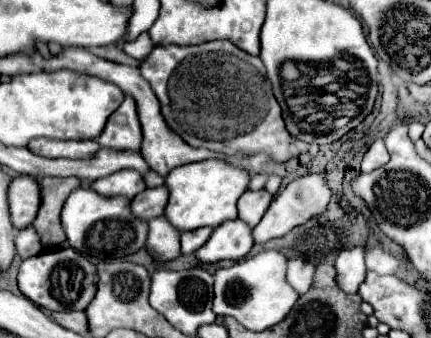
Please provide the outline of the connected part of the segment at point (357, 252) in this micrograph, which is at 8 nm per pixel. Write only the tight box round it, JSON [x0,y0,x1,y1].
[335,247,367,293]

